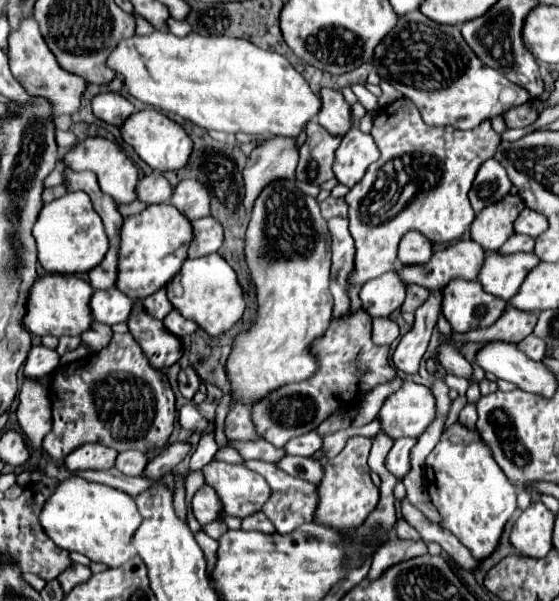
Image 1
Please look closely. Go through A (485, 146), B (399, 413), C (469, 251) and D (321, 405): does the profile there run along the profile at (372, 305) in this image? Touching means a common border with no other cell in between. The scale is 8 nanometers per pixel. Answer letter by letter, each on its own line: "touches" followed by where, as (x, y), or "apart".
A: touches (366, 282)
B: apart
C: touches (400, 277)
D: touches (367, 313)

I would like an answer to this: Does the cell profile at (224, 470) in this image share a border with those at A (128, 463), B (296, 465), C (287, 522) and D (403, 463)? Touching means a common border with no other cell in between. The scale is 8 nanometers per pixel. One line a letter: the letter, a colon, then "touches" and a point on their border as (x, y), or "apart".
A: apart
B: apart
C: touches (265, 480)
D: apart

